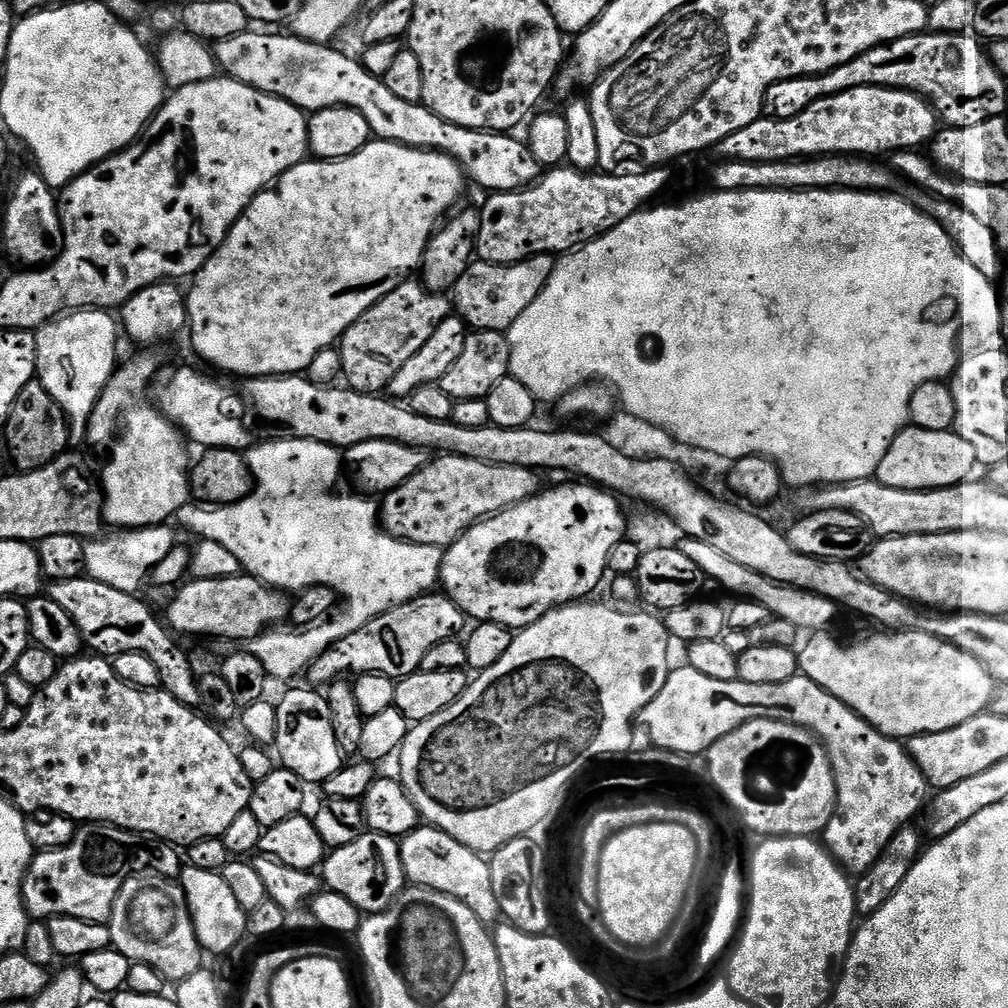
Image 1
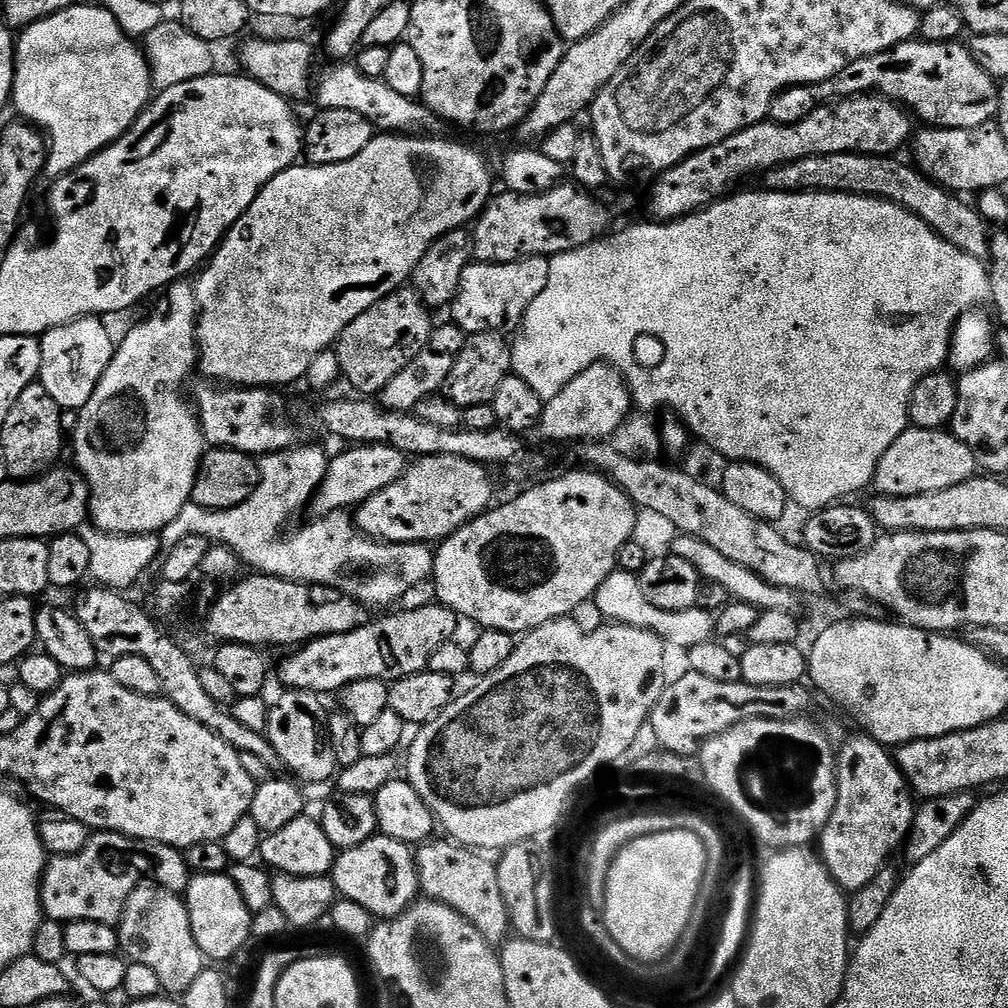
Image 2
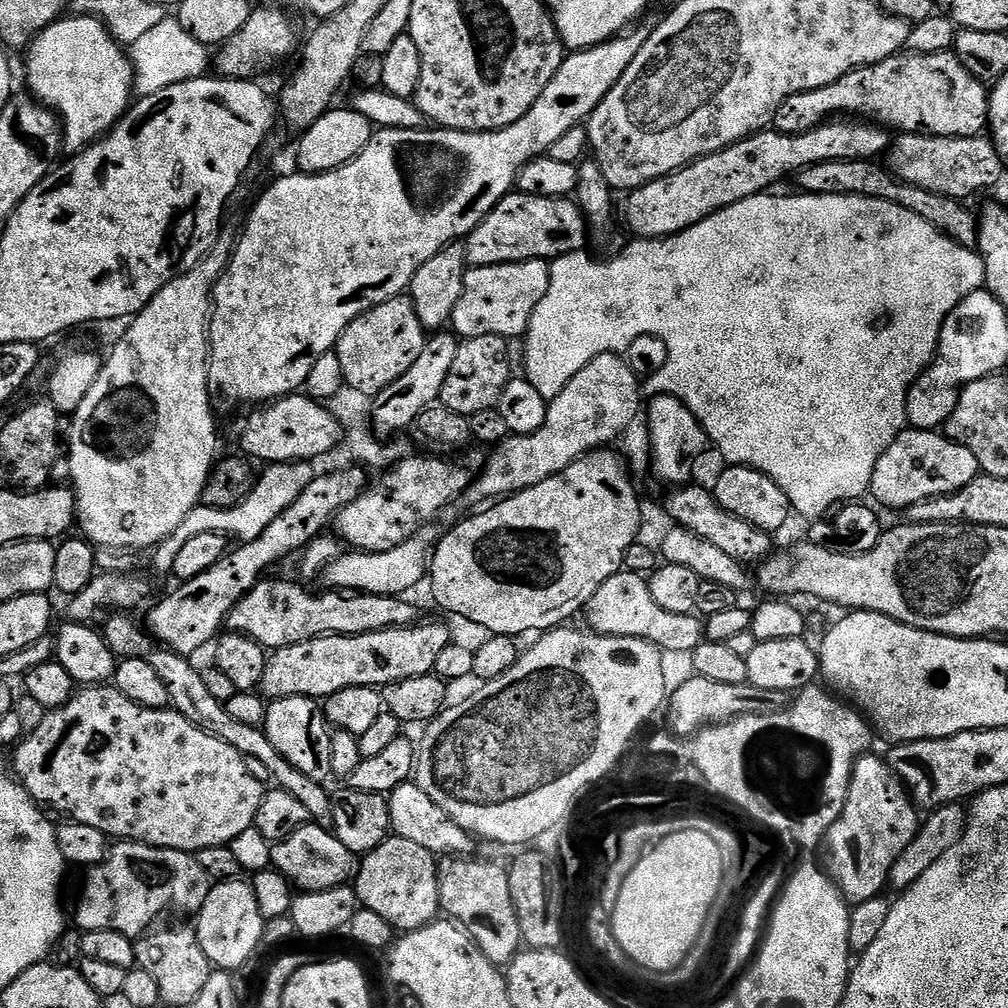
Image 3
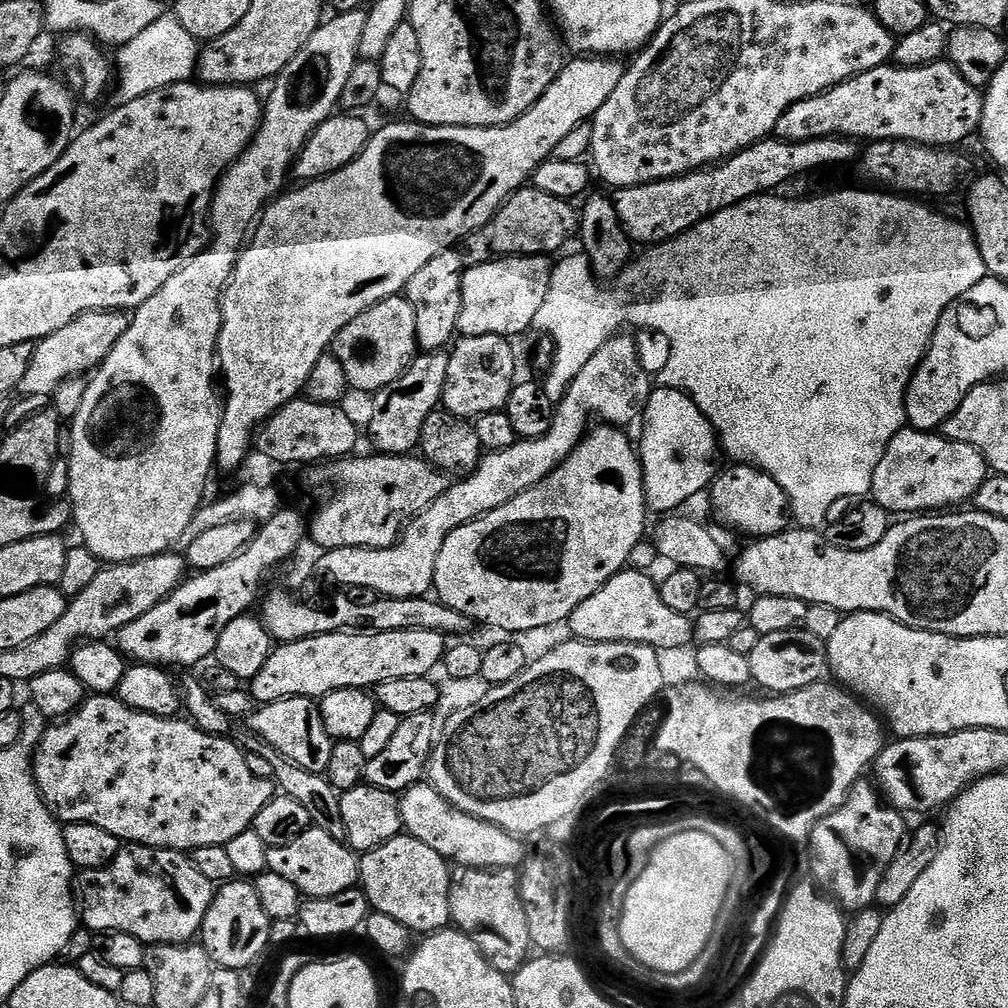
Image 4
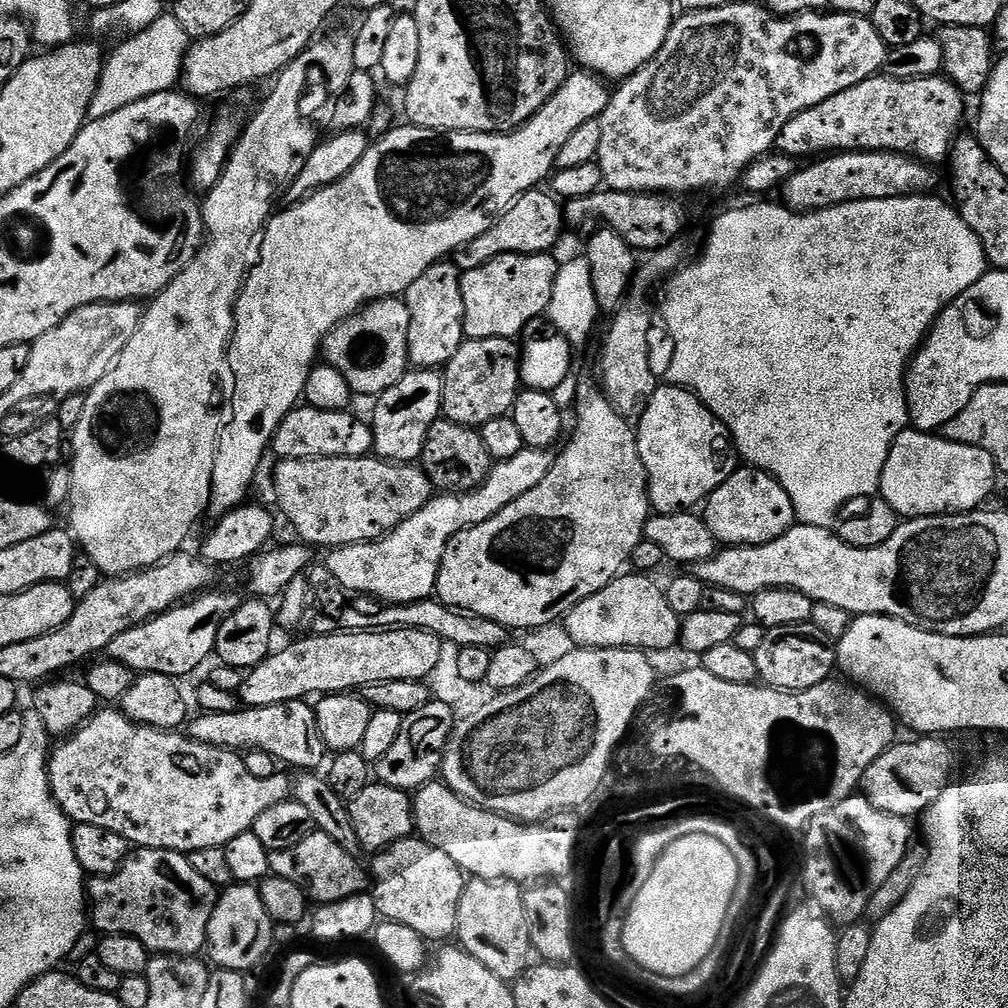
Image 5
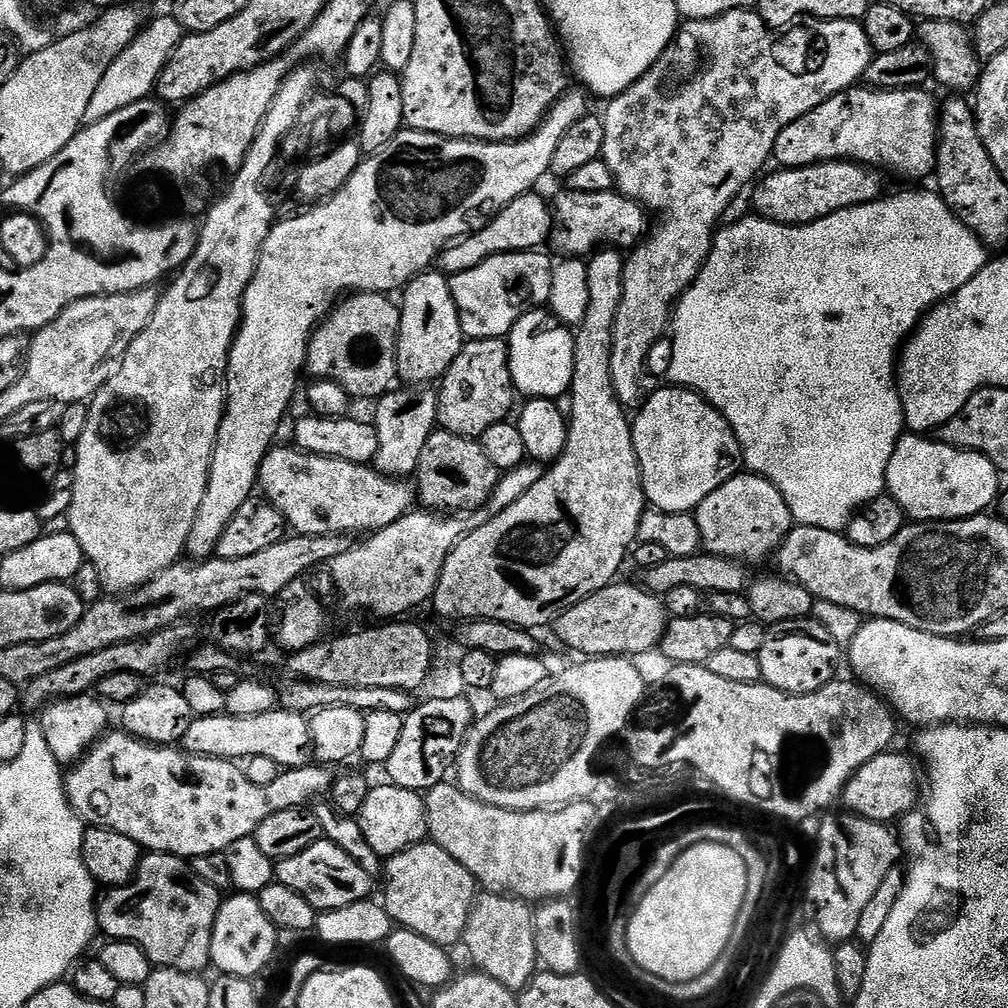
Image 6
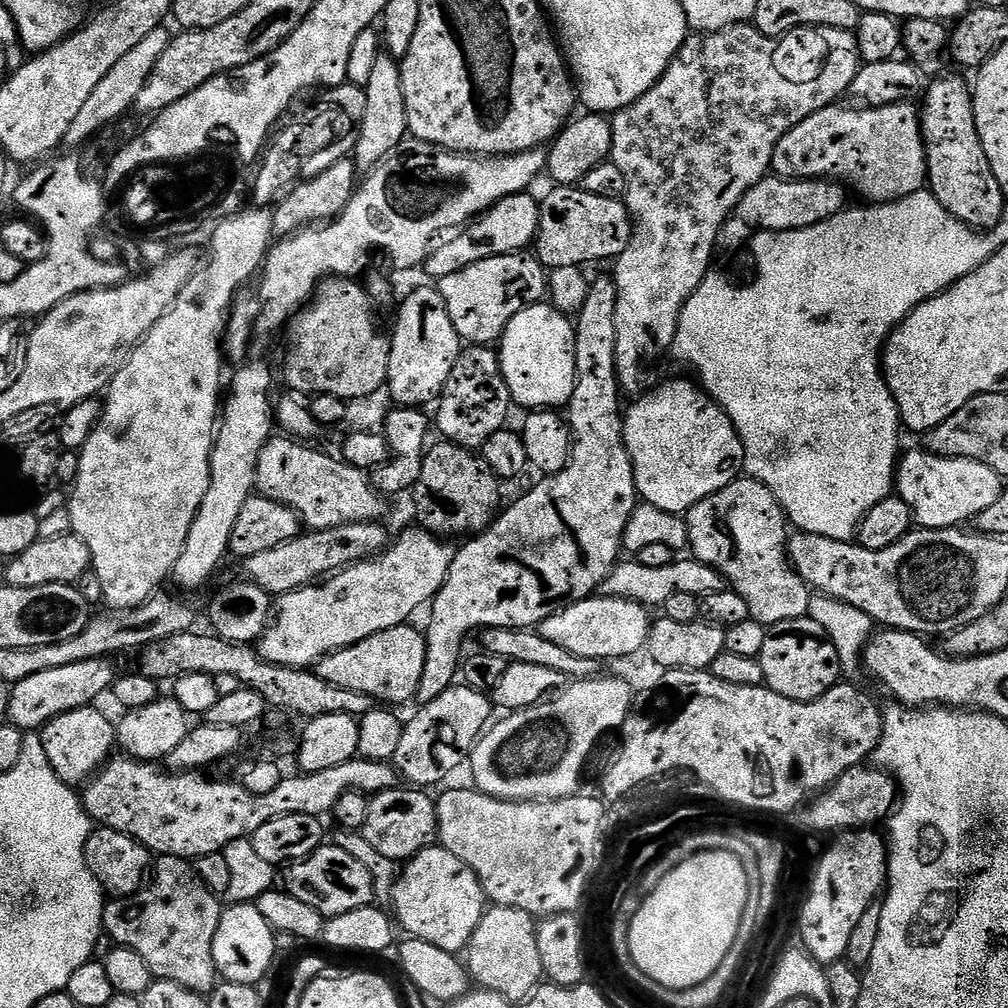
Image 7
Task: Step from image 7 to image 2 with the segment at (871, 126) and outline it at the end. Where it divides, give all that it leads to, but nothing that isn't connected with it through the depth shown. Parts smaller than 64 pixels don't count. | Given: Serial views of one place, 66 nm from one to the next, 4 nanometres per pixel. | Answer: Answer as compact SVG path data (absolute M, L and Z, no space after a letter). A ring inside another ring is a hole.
M913 38L907 40L905 44L894 46L889 52L879 52L858 62L850 62L846 70L842 70L826 82L802 84L798 88L783 88L770 106L768 119L773 120L775 124L802 122L802 118L806 118L815 108L827 104L829 100L865 94L875 94L884 96L887 100L895 100L897 104L911 110L917 121L924 120L920 122L933 128L970 130L974 126L993 123L1000 110L1000 88L997 81L993 80L990 74L986 74L986 70L982 70L978 62L974 62L970 50L963 43L943 44Z

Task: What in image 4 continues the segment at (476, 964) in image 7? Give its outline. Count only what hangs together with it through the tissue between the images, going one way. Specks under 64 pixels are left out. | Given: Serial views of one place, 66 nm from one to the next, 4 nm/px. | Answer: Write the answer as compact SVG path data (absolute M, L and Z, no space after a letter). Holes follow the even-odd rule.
M464 868L452 878L451 923L465 932L494 970L515 974L533 951L516 868Z

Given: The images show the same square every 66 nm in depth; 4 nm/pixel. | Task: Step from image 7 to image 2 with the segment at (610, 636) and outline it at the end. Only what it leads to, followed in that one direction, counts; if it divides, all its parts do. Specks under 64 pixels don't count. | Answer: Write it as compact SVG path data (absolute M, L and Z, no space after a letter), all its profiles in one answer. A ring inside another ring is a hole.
M614 571L598 586L594 597L594 605L605 617L605 621L613 624L625 624L635 628L648 628L664 639L665 645L673 644L690 649L702 646L702 642L713 639L717 635L716 616L705 608L694 607L690 610L658 610L646 599L642 591L640 577L634 572Z

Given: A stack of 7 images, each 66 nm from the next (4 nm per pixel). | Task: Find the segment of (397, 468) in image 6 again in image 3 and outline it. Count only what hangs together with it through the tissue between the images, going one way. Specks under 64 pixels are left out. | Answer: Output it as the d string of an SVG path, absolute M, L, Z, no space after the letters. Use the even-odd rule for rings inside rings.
M448 330L437 331L433 336L436 337L433 340L431 337L425 343L422 354L418 354L418 362L414 362L414 366L410 366L402 378L390 382L390 386L386 386L386 390L372 400L370 424L377 437L392 438L396 436L395 432L404 432L411 424L413 427L424 409L439 401L442 382L446 382L446 374L450 374L450 365L460 349L460 340Z

